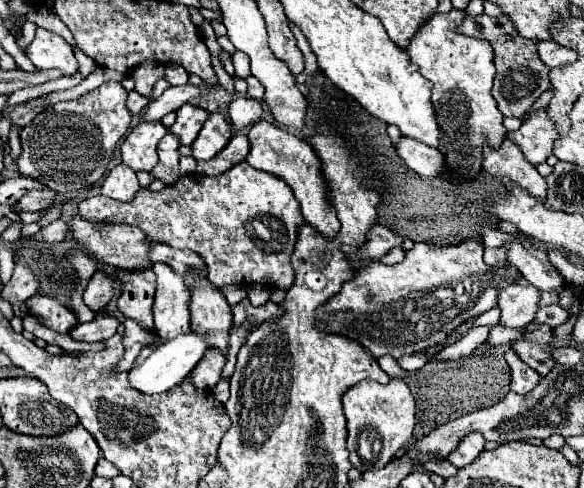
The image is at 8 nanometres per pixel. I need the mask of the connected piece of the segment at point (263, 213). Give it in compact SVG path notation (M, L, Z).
M246 162L220 176L180 176L160 192L140 190L128 204L96 194L82 200L78 208L88 220L132 224L146 232L150 240L194 250L206 262L210 282L218 288L226 284L270 282L276 288L288 290L294 282L290 254L296 242L296 228L304 222L300 204L282 178L256 170Z

